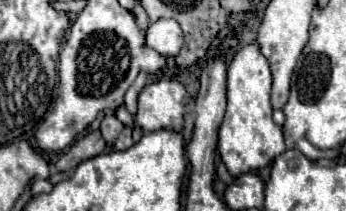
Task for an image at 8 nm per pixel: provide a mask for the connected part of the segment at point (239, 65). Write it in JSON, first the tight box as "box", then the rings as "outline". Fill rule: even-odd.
{"box":[218,45,286,179],"outline":[[[258,45],[240,47],[228,67],[228,107],[220,127],[218,137],[218,153],[224,161],[230,175],[236,179],[248,171],[256,171],[266,167],[274,157],[286,151],[282,127],[272,121],[272,107],[270,107],[270,67],[266,57],[260,53]]]}

